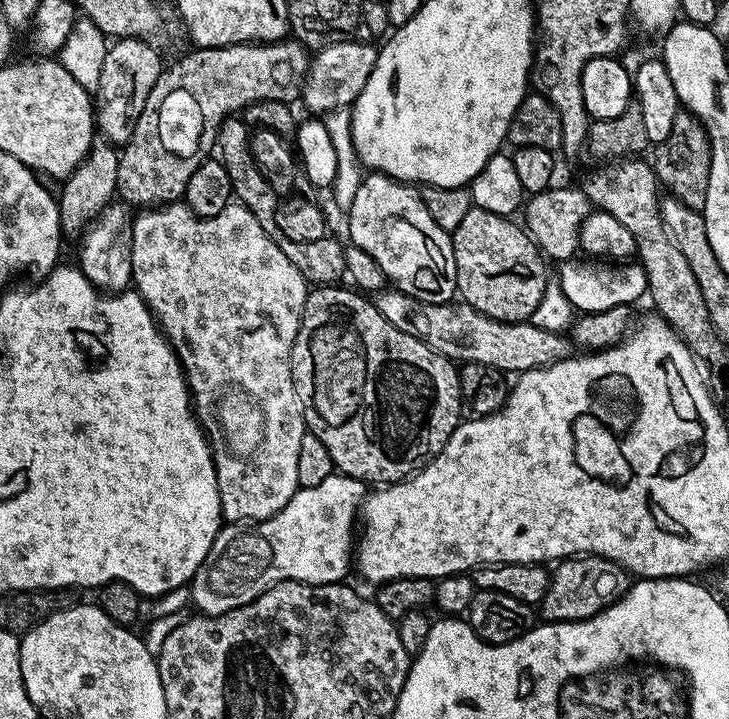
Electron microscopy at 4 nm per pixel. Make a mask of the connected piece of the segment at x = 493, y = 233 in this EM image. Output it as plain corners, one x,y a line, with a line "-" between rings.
473,207
454,230
452,249
456,267
456,291
463,303
498,322
531,321
550,282
549,265
531,236
515,219

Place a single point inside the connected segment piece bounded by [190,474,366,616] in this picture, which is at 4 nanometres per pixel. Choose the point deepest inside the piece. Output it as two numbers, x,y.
310,540

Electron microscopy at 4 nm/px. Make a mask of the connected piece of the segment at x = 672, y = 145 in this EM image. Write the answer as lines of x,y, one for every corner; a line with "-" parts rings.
682,110
674,118
674,130
663,142
655,145
656,157
650,163
656,170
656,179
673,197
686,206
702,210
706,206
706,190
710,190
710,162
712,151
706,130
697,116

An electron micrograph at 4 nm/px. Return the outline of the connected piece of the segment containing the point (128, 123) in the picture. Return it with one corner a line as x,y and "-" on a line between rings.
137,38
117,39
107,49
100,84
94,93
94,124
107,143
123,146
135,132
139,115
146,106
147,95
162,71
160,56
161,53
151,44

